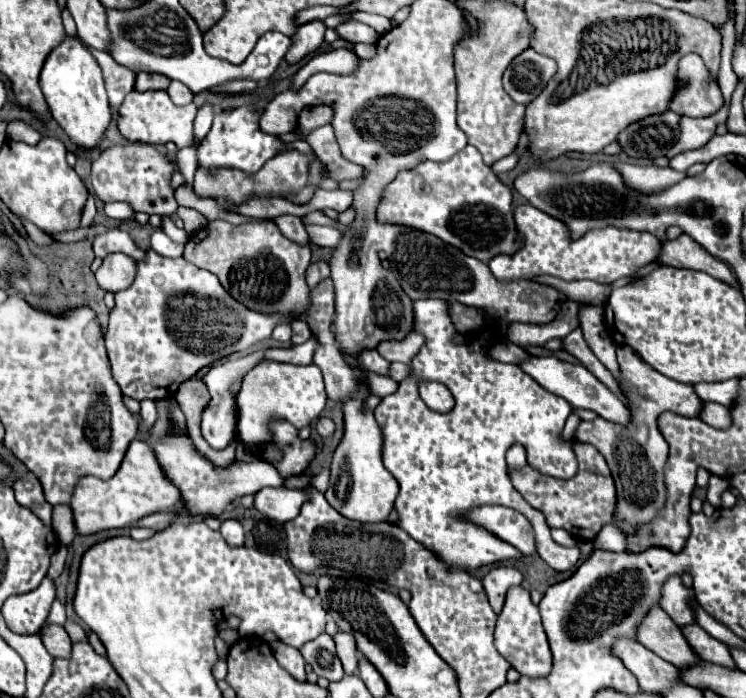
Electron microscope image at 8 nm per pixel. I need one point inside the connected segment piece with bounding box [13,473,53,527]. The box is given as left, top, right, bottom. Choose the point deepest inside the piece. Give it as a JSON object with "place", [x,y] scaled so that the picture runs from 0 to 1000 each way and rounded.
{"place":[38,703]}

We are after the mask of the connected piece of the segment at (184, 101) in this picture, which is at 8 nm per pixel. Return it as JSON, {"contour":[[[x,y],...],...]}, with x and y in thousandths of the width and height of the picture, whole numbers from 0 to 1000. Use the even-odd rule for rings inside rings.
{"contour":[[[229,116],[224,133],[235,150],[253,150],[259,145],[259,133],[245,119],[237,119],[237,116]]]}

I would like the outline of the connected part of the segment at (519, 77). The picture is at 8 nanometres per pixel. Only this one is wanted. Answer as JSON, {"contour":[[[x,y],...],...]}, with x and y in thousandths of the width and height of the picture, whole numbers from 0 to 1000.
{"contour":[[[704,70],[693,79],[674,105],[674,125],[693,148],[712,148],[733,116],[744,107],[747,90],[731,79],[720,79],[714,70]]]}

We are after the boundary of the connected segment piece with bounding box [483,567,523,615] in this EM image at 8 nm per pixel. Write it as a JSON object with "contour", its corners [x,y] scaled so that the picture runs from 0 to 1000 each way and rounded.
{"contour":[[[664,812],[664,815],[658,815],[647,827],[650,850],[653,850],[655,864],[658,864],[658,870],[661,870],[661,875],[666,881],[674,872],[674,864],[677,864],[677,855],[680,855],[682,841],[698,838],[698,832],[701,832],[698,821],[693,815],[685,815],[685,812]]]}

